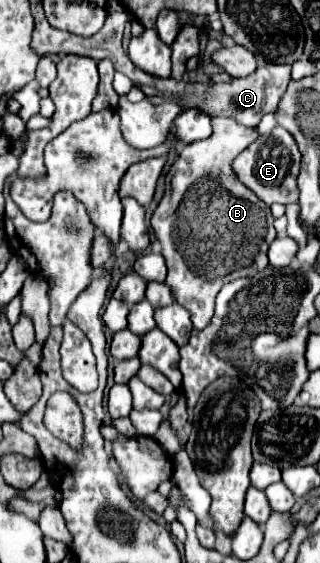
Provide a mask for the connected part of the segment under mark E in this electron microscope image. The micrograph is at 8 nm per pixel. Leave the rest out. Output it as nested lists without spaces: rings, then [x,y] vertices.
[[[276,126],[272,136],[260,136],[256,142],[252,142],[250,148],[246,148],[242,154],[236,156],[232,168],[238,180],[244,186],[250,186],[250,190],[268,206],[272,206],[274,202],[290,204],[298,200],[296,176],[300,170],[300,152],[292,134],[282,126]]]

